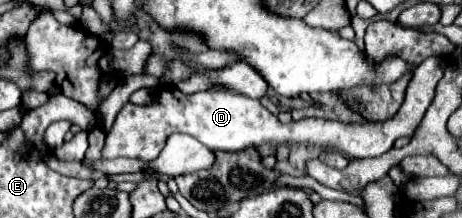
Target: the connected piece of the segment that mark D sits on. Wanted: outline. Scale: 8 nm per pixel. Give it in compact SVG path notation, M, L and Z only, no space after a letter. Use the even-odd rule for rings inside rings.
M428 56L416 70L414 80L406 88L406 100L402 108L384 122L338 122L322 118L302 118L298 122L282 124L272 112L268 112L258 100L240 96L236 92L224 90L206 90L184 94L174 86L158 88L156 98L150 104L138 106L128 102L116 116L114 126L106 134L102 148L102 158L138 158L138 160L156 160L164 140L172 132L184 132L198 138L212 152L242 152L248 148L258 148L268 144L278 146L320 146L324 150L344 152L352 158L370 158L388 152L394 146L394 140L400 136L412 136L420 124L428 104L434 98L434 88L442 78L446 62L442 56Z

